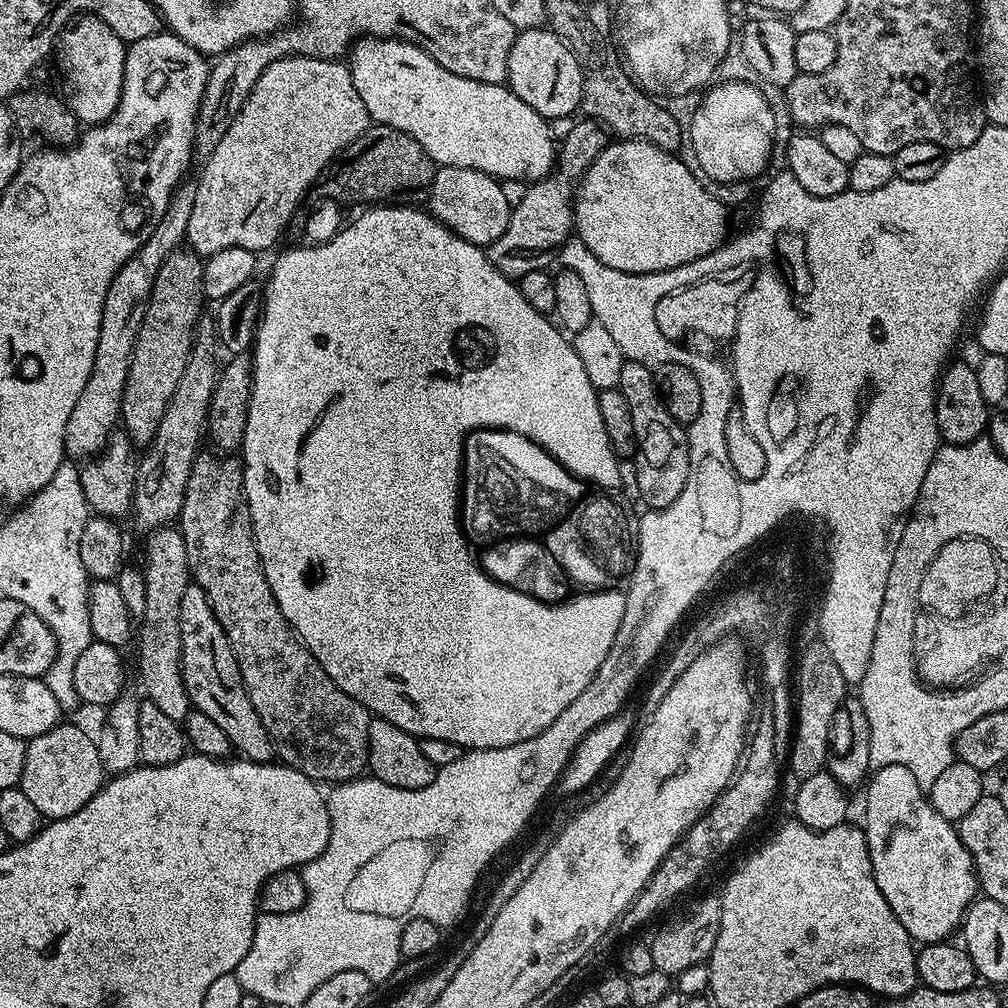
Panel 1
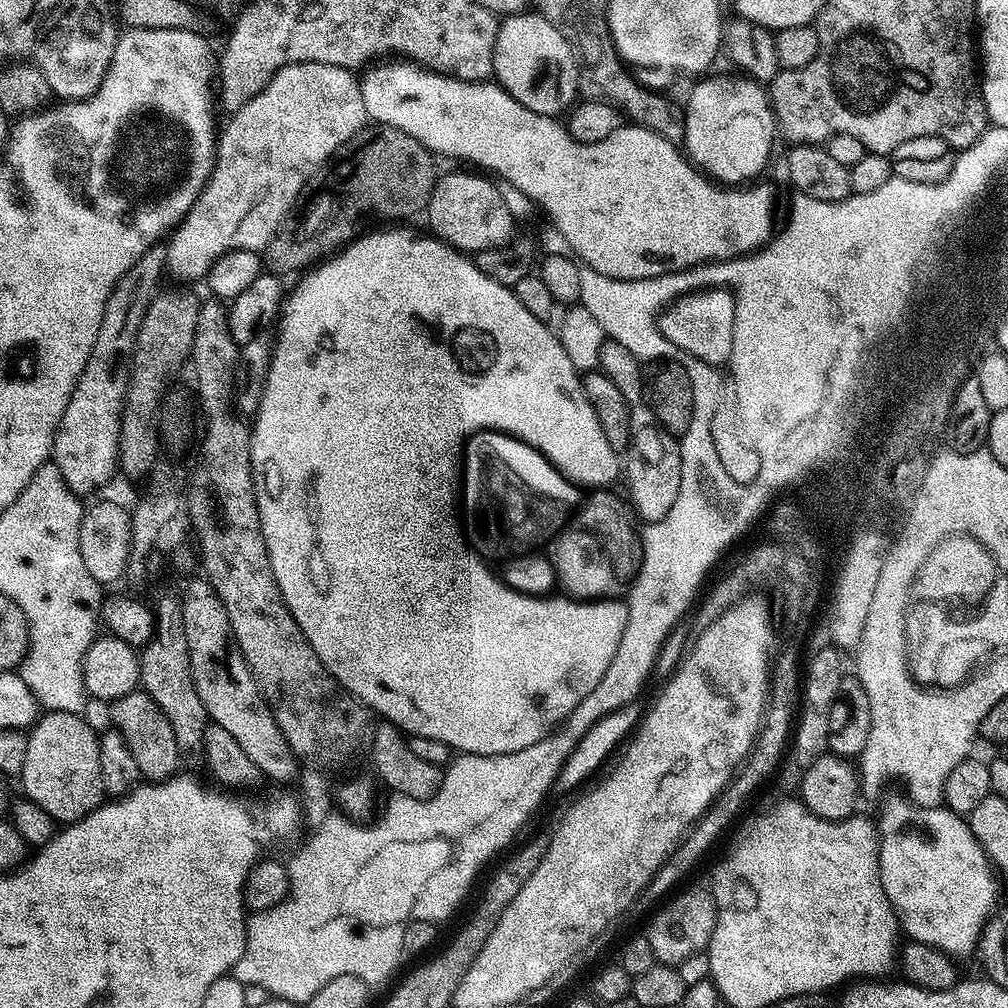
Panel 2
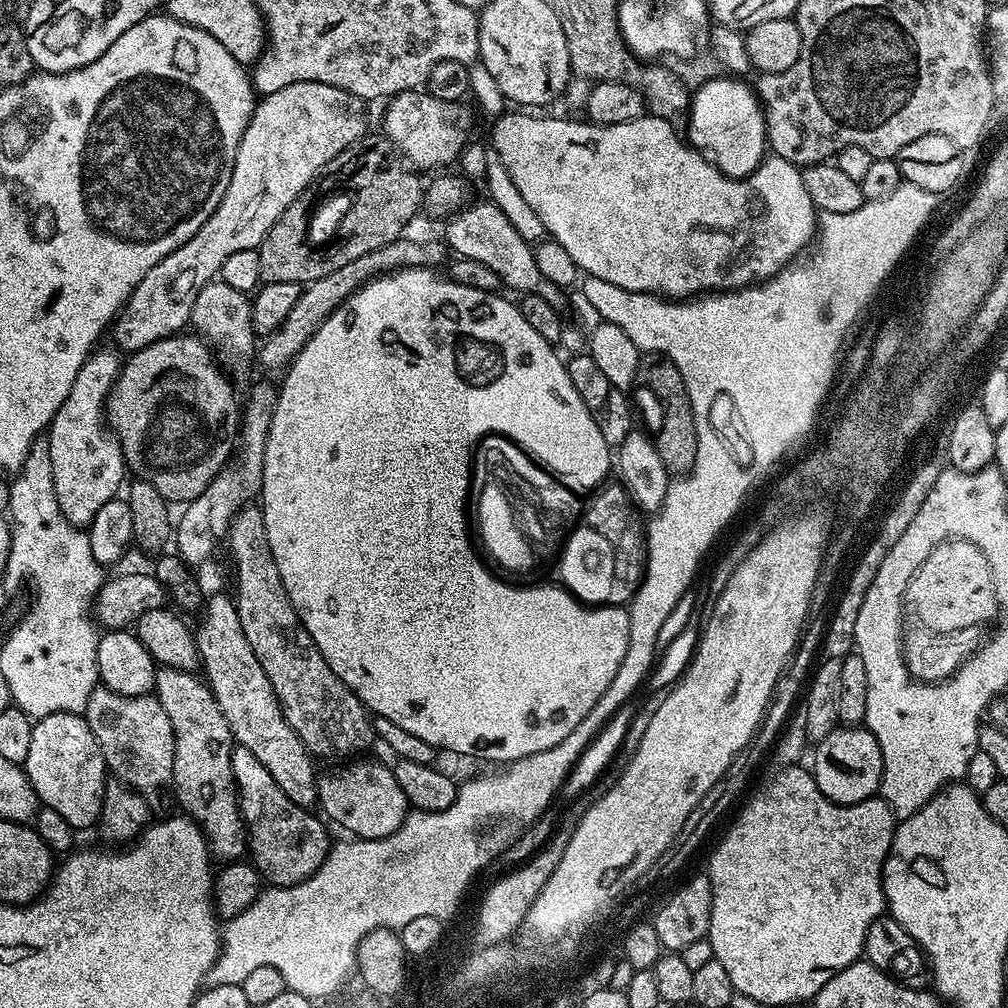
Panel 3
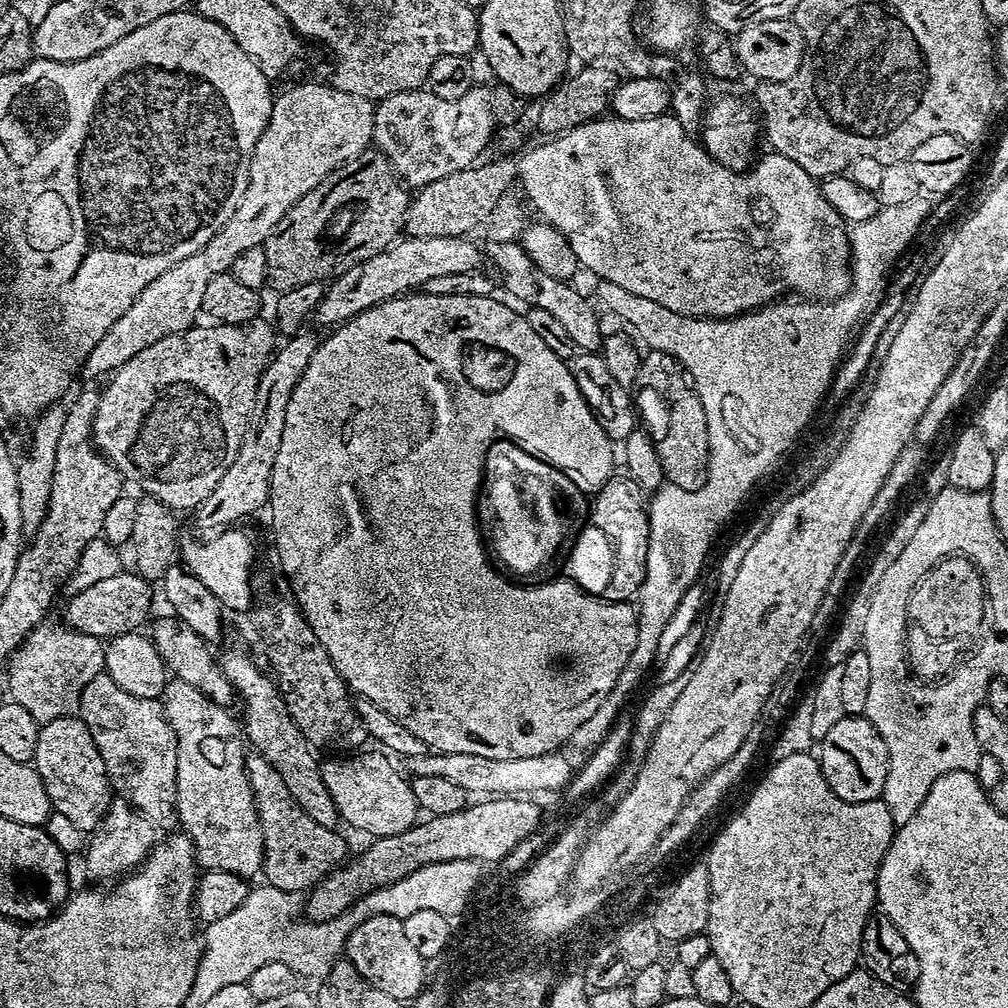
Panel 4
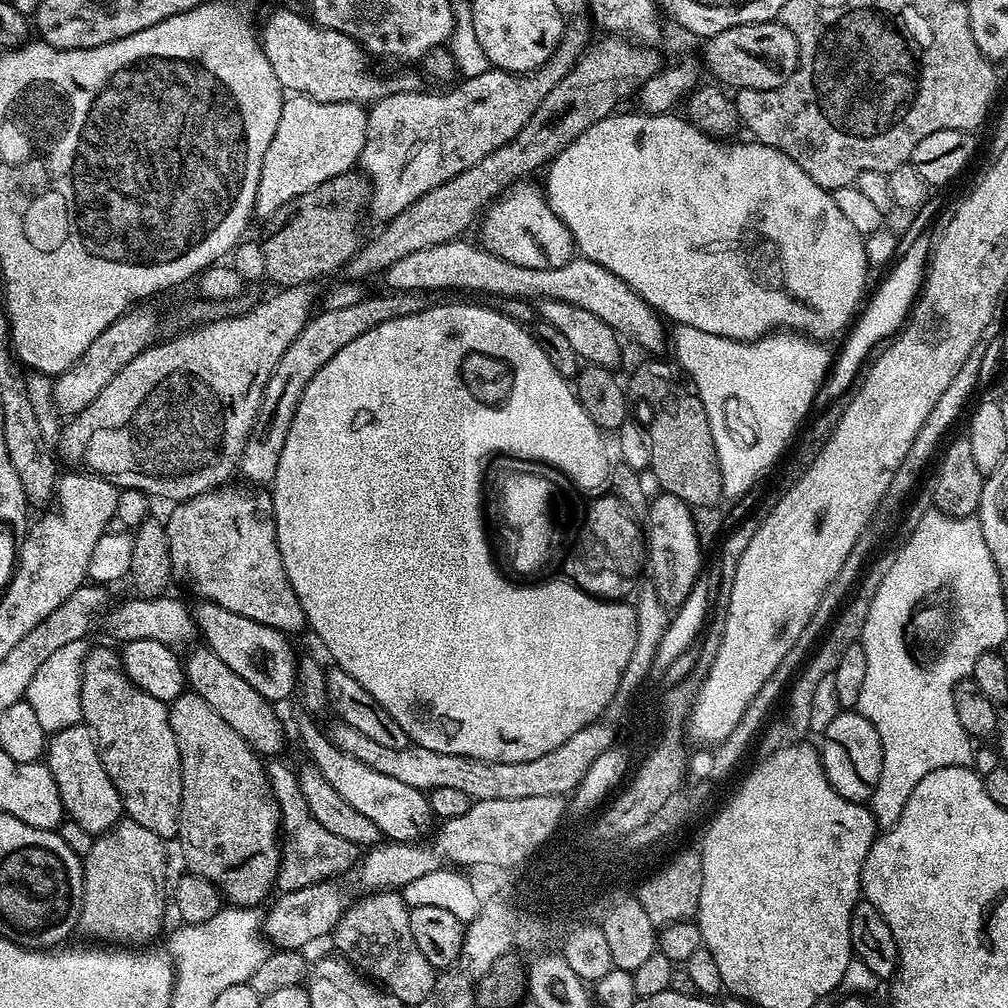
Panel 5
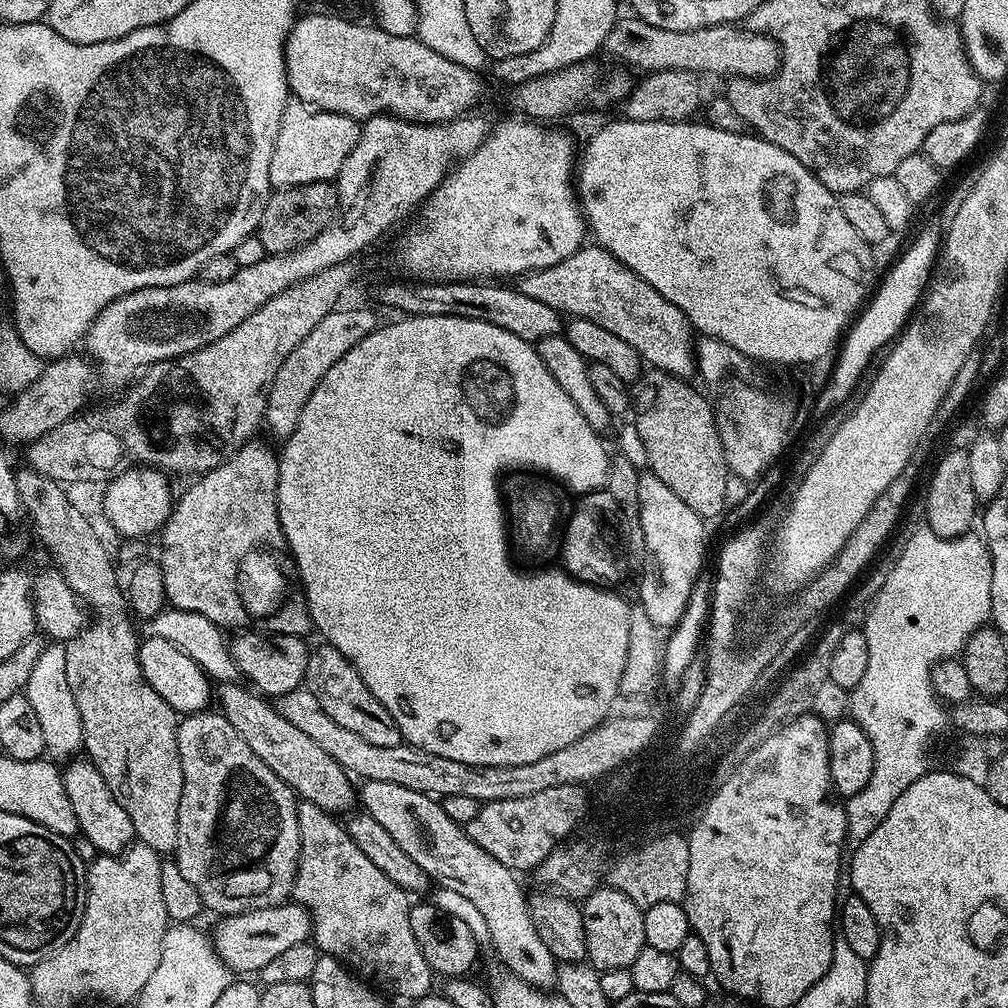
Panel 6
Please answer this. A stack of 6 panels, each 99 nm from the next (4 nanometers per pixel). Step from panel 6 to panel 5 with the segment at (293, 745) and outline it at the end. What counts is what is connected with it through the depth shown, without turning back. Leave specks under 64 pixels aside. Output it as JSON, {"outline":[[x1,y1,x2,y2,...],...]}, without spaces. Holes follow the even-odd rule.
{"outline":[[207,646,193,647,188,660,183,661,184,679,191,691,197,692,210,707,225,720,229,726,239,734,249,748,261,757,272,756,284,744,285,729,279,715,272,713,273,705,258,694,258,691,250,686,241,675,236,674,218,658]]}

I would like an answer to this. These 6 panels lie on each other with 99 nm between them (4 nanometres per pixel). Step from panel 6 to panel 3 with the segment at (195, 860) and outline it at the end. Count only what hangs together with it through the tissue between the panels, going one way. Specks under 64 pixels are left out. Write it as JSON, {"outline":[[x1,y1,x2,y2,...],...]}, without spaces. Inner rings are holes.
{"outline":[[165,666,156,669,156,701,166,710,176,741,174,742,174,800,204,831,208,850,224,862,236,862,246,852,244,819,240,816,240,802,236,798,236,783,230,766,234,741,232,731,212,697,207,683,195,671,187,672]]}

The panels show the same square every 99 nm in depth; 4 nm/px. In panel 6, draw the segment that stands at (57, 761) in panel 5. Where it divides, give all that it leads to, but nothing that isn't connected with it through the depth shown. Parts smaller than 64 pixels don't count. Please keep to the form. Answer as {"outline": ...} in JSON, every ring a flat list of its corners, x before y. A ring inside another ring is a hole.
{"outline":[[73,758,63,765,66,795,70,797,70,806,74,806,74,814,78,817,80,832,90,842,94,842,97,853,106,856,119,856,136,840,134,822,130,822,130,814,122,810,118,798,110,794,110,786,106,786,106,778,98,774,98,770,87,758]]}

